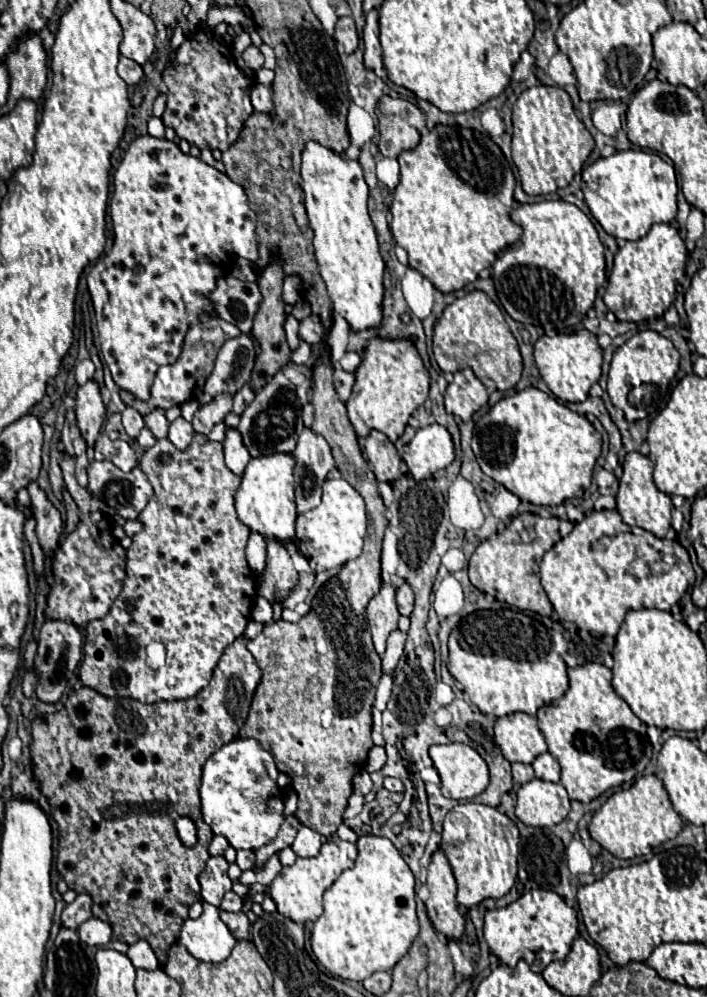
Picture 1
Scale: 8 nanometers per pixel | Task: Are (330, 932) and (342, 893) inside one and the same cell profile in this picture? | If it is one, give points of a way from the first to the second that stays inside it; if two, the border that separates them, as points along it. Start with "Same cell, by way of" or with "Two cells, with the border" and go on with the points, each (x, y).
Same cell, by way of (335, 915)

